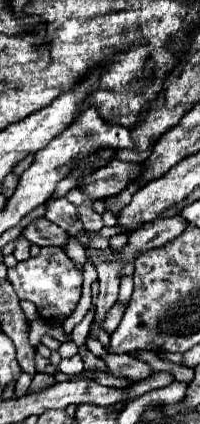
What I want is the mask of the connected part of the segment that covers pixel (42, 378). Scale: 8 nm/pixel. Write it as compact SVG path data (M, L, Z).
M37 373L35 377L33 377L33 381L31 381L31 393L39 393L39 391L43 391L45 389L45 383L55 383L57 381L57 377L55 375L49 375L49 373Z

